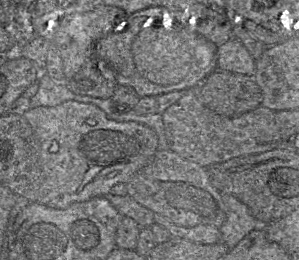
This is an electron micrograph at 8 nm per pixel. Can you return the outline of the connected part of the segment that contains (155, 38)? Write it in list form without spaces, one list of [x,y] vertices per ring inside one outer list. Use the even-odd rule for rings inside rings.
[[[163,27],[142,29],[132,43],[132,55],[137,73],[148,81],[162,86],[182,81],[191,66],[191,54],[182,36]]]

